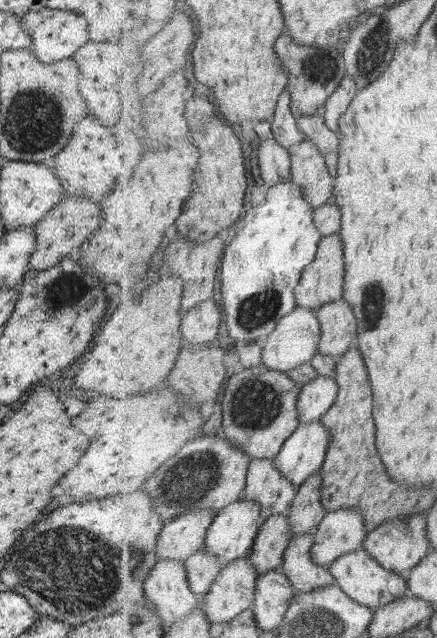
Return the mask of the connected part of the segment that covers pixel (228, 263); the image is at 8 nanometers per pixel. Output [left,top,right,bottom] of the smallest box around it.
[220,180,323,347]

